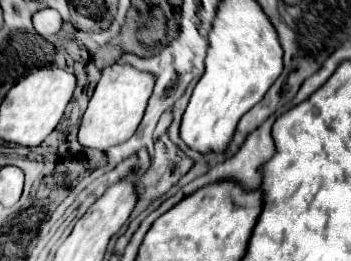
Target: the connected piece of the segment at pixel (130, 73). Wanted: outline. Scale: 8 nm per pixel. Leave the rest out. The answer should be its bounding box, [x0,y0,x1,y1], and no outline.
[79,63,153,151]

